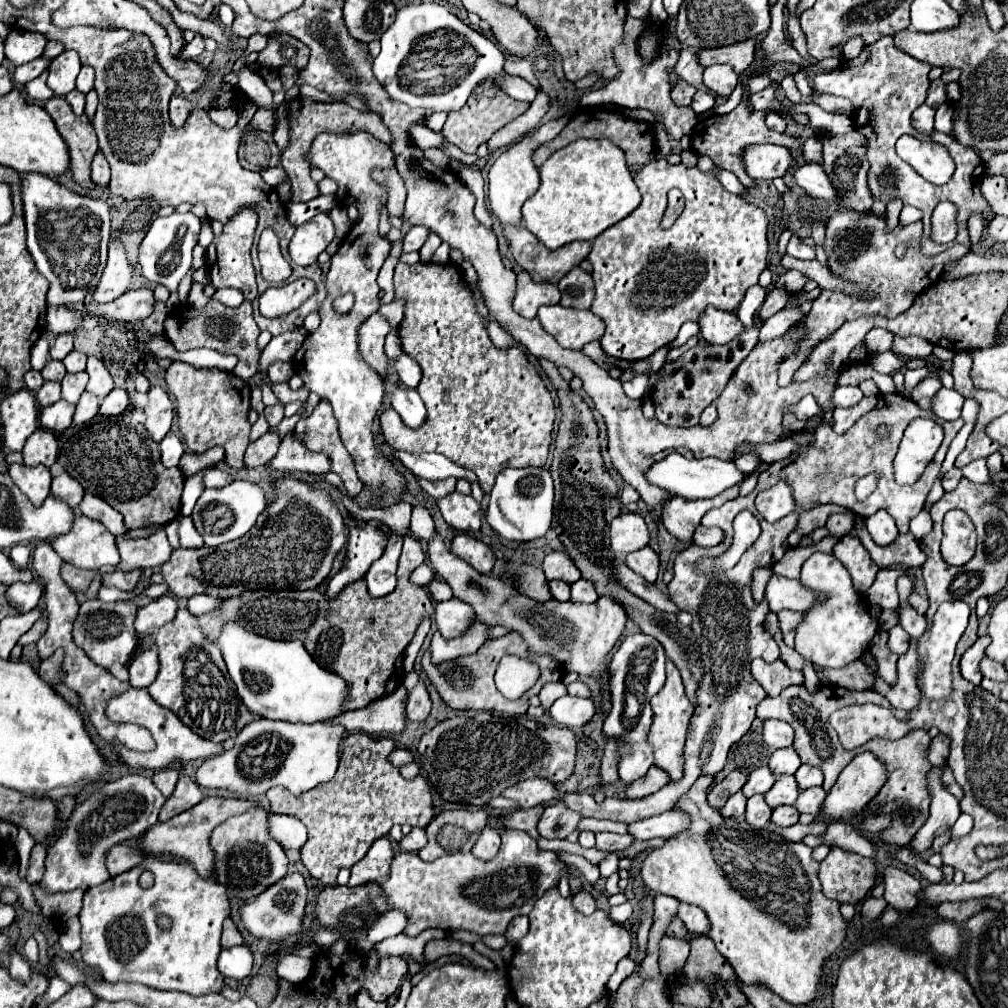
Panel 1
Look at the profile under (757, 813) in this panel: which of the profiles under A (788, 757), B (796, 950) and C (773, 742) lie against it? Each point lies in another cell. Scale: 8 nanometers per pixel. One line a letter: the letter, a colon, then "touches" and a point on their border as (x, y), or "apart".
A: apart
B: touches (753, 827)
C: apart

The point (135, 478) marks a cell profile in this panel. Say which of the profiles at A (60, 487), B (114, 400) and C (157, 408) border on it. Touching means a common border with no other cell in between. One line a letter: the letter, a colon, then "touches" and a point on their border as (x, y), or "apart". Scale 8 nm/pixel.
A: touches (77, 480)
B: touches (109, 416)
C: touches (148, 433)

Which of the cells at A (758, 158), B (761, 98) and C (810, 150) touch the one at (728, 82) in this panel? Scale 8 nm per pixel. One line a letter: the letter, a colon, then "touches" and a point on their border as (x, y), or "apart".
A: apart
B: apart
C: apart

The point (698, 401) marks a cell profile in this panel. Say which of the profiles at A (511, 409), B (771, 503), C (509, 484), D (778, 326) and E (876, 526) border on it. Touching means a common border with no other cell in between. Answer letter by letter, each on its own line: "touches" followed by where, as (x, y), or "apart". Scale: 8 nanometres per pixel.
A: apart
B: apart
C: apart
D: touches (757, 333)
E: apart

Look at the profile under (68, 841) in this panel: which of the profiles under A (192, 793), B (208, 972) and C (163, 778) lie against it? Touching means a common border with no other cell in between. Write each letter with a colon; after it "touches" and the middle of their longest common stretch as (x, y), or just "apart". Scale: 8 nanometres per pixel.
A: touches (161, 810)
B: touches (98, 884)
C: touches (158, 789)

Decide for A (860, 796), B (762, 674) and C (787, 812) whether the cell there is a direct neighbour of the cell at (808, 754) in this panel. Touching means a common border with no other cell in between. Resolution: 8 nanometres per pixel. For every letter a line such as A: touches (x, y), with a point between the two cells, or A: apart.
A: touches (842, 770)
B: touches (783, 689)
C: apart

